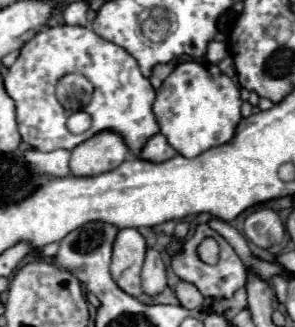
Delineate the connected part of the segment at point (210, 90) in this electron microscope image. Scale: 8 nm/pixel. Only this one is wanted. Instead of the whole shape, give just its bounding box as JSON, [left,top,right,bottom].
[154,61,242,157]

